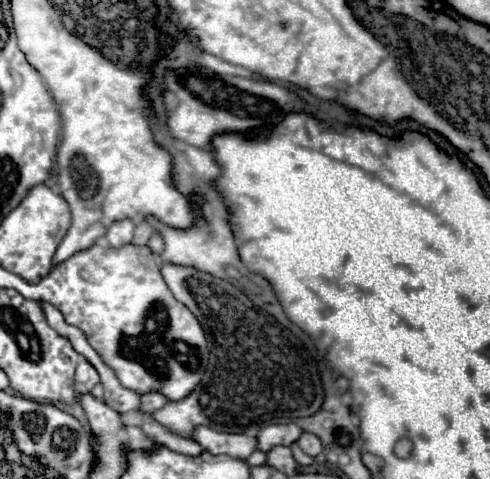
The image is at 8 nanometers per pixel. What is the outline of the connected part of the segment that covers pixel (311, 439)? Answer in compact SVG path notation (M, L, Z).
M304 432L304 434L298 438L298 444L300 444L300 448L302 448L308 456L318 456L318 454L324 450L320 438L314 436L314 434L310 434L310 432Z

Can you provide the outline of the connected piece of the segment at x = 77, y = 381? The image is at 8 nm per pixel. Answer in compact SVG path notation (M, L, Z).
M82 360L76 368L76 374L74 374L74 390L78 396L84 396L88 394L96 384L98 384L98 372L86 362Z

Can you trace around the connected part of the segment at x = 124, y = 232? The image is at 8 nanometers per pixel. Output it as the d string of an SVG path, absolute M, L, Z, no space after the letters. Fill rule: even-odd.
M120 220L108 228L106 240L110 242L110 246L120 248L124 244L130 244L132 236L134 236L134 222L132 220Z

